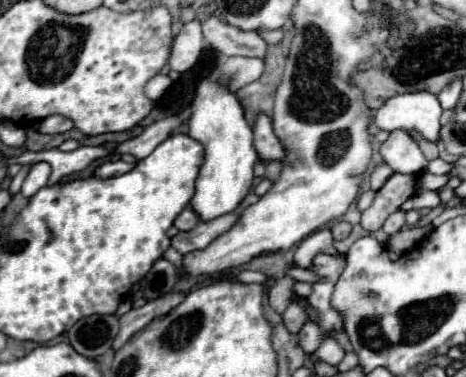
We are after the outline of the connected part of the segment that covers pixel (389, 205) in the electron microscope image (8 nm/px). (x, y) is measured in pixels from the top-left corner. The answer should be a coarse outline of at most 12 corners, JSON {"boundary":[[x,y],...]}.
{"boundary":[[393,173],[361,215],[365,231],[417,193],[417,175]]}

